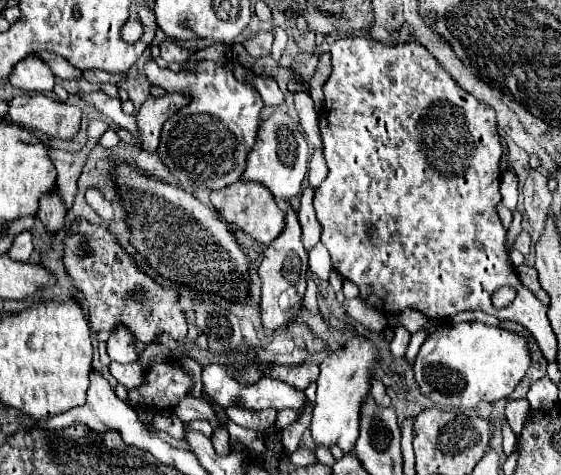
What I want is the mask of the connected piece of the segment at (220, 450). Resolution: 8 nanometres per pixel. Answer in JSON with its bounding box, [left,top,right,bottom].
[211,425,231,455]

